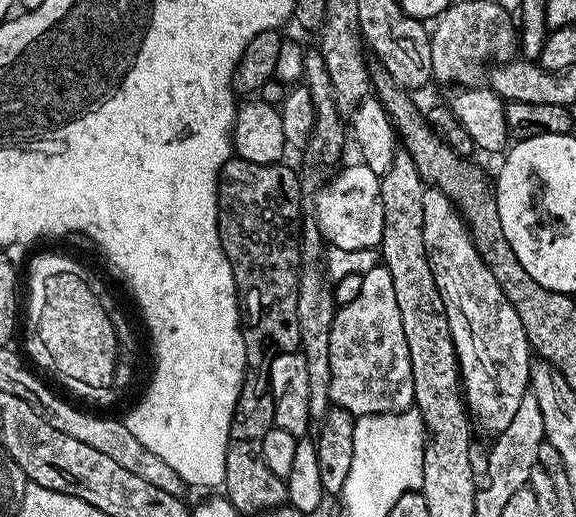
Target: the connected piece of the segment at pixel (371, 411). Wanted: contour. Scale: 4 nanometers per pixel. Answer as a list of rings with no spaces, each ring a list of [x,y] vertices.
[[[376,266],[362,273],[360,280],[359,293],[336,311],[329,330],[330,403],[356,418],[408,411],[415,402],[413,370],[393,291],[393,274]]]

